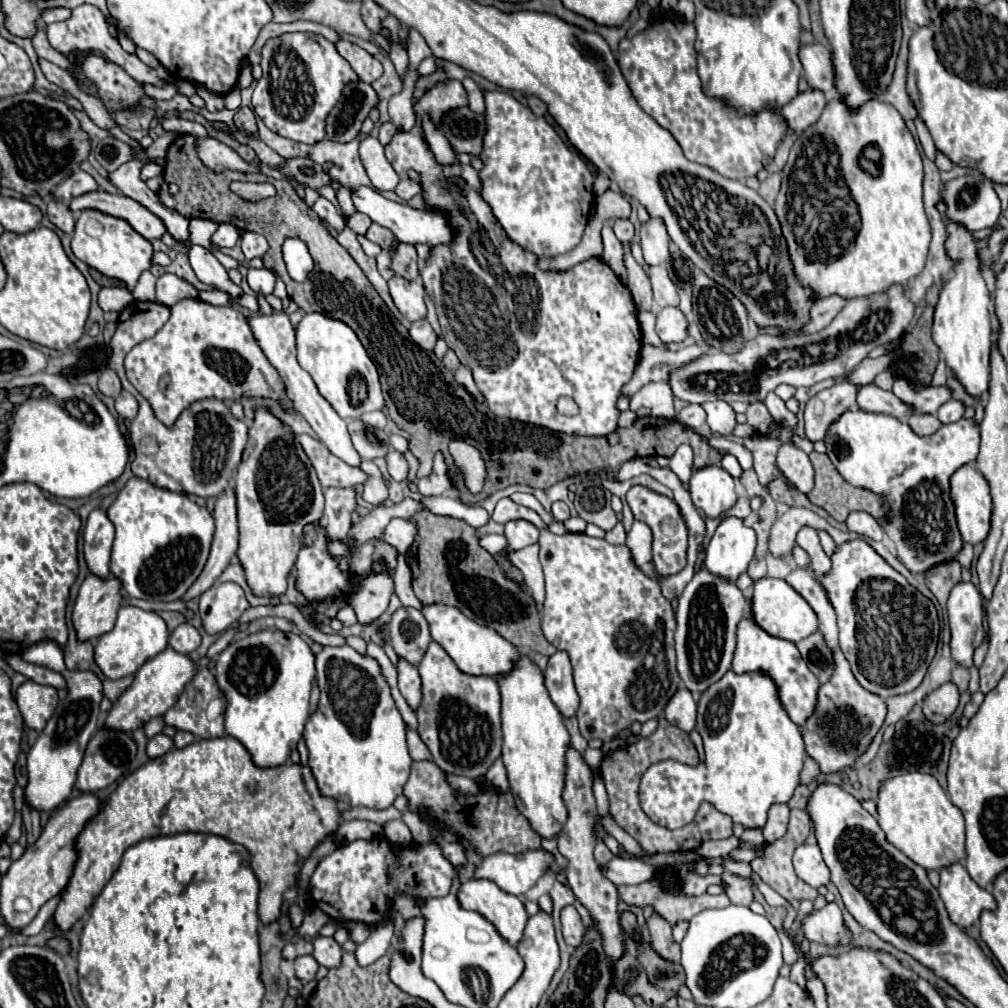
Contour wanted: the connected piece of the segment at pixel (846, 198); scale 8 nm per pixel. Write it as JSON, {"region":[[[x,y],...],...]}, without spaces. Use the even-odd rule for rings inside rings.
{"region":[[[808,89],[782,107],[782,117],[788,121],[788,127],[800,135],[794,141],[790,157],[784,165],[782,189],[776,197],[774,211],[788,241],[790,259],[800,283],[812,287],[814,297],[838,293],[846,299],[882,293],[894,283],[908,285],[908,281],[924,269],[930,245],[930,223],[922,203],[924,171],[920,151],[902,115],[890,103],[878,99],[866,101],[860,109],[848,109],[848,105],[844,105],[844,97],[834,97],[826,105],[824,93]],[[842,173],[862,173],[862,191],[860,187],[854,187],[852,191]],[[860,229],[862,239],[856,239]]]}

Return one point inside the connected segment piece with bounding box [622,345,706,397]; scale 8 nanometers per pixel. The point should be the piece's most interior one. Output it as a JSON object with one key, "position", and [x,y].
{"position":[655,364]}

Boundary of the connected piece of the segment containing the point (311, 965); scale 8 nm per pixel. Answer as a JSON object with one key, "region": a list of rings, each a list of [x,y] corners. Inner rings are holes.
{"region":[[[304,955],[304,957],[296,957],[294,967],[296,967],[296,977],[298,977],[302,983],[308,983],[308,981],[312,981],[312,979],[316,977],[318,961],[316,961],[312,955]]]}

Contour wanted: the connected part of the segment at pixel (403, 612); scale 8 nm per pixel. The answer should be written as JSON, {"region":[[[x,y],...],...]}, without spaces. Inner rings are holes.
{"region":[[[400,607],[392,615],[388,631],[390,643],[398,657],[404,657],[412,665],[418,665],[428,649],[428,643],[432,641],[428,621],[422,615],[422,611],[414,607]]]}

